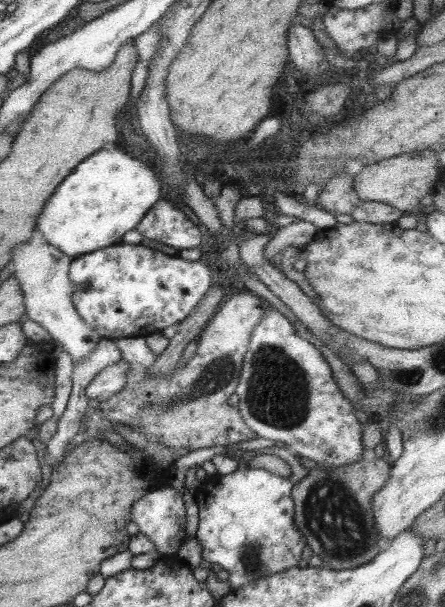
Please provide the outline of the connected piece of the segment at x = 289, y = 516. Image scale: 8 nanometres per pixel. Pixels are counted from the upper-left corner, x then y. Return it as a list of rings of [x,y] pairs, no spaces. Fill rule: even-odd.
[[[279,446],[260,448],[243,453],[237,458],[237,469],[229,475],[215,476],[212,480],[201,481],[194,491],[198,508],[198,525],[195,537],[201,545],[201,557],[208,563],[217,563],[228,573],[227,583],[230,589],[237,589],[245,584],[255,582],[263,577],[297,566],[301,549],[305,547],[305,538],[293,525],[294,503],[290,497],[293,485],[307,475],[308,469],[301,466],[298,457],[290,449]],[[267,453],[283,459],[291,473],[283,478],[260,468],[250,468],[247,461],[254,455]]]

